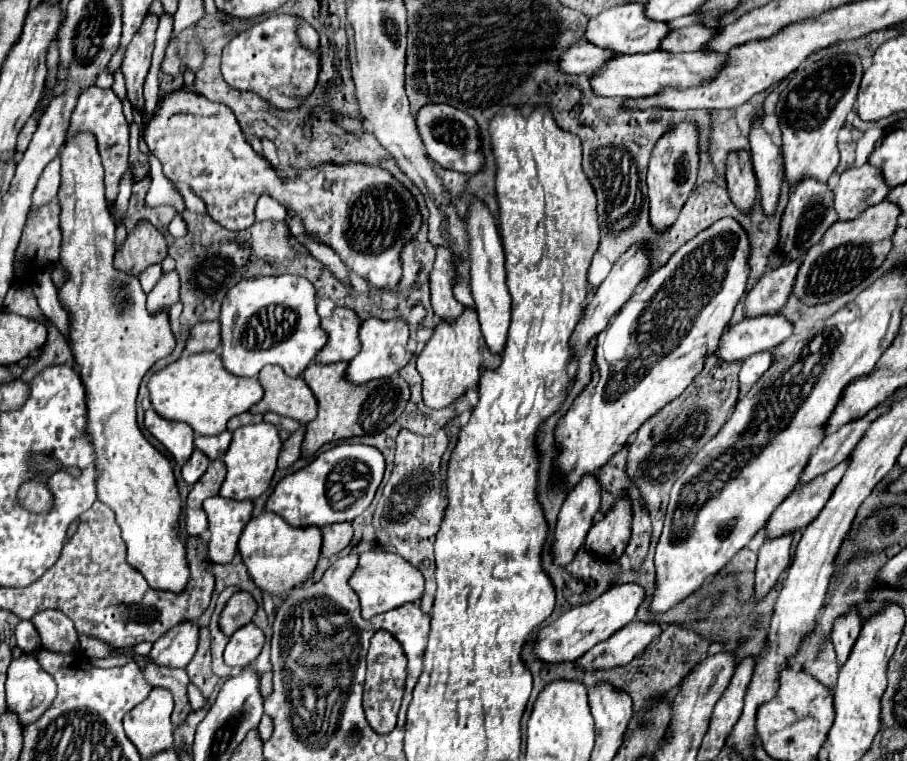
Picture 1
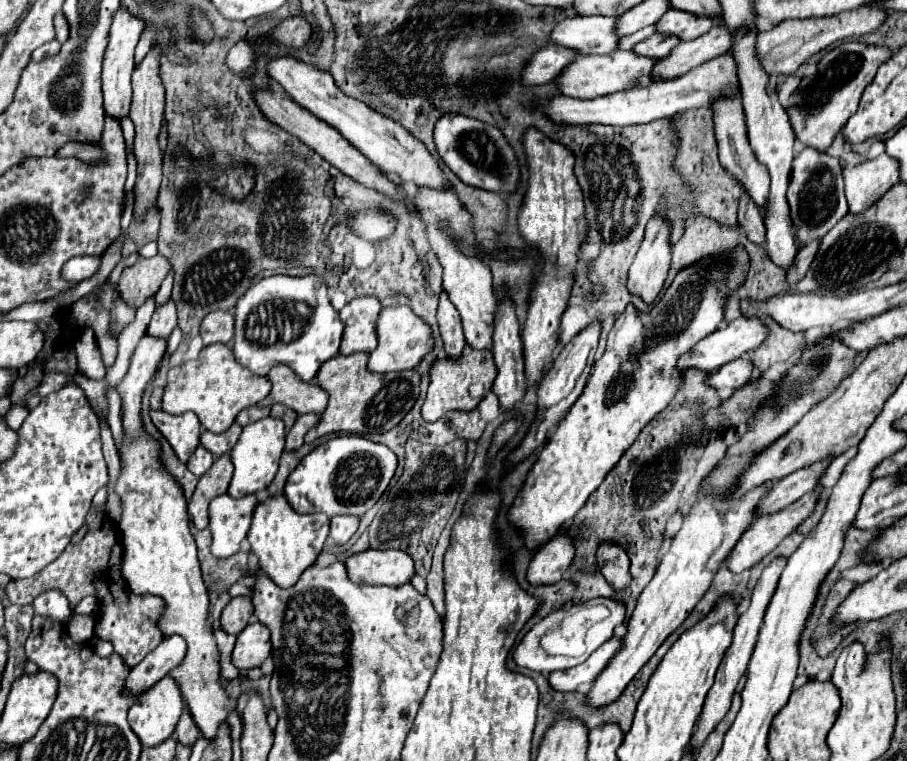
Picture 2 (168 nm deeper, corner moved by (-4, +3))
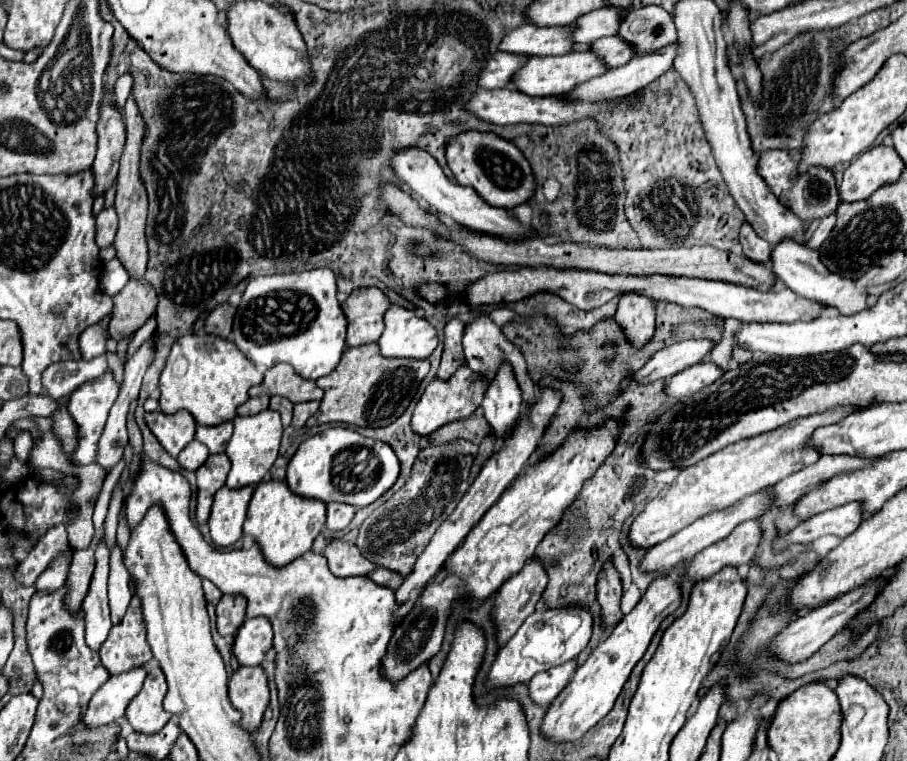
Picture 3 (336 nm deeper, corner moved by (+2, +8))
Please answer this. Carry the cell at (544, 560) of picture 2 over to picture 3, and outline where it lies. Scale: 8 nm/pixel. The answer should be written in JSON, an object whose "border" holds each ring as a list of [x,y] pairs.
{"border":[[[532,558],[528,564],[524,564],[524,568],[518,574],[514,574],[512,578],[508,578],[502,584],[502,588],[498,590],[494,608],[492,608],[492,618],[498,624],[498,644],[500,644],[500,648],[514,636],[514,632],[520,628],[520,624],[534,612],[534,606],[540,600],[542,592],[546,590],[546,584],[548,584],[548,572],[542,566],[542,560],[538,560],[538,558],[536,560]]]}

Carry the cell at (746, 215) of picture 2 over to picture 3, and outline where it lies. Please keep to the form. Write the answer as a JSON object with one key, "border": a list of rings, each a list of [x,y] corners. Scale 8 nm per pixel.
{"border":[[[748,222],[740,226],[740,244],[744,248],[744,256],[754,262],[766,262],[770,258],[772,246],[766,240],[762,240]]]}

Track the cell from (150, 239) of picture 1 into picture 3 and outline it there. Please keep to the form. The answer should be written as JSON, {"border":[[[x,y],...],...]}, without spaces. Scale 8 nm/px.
{"border":[[[130,278],[128,284],[112,296],[114,310],[108,326],[108,334],[118,340],[118,336],[126,336],[130,328],[140,328],[150,314],[156,310],[158,296],[150,282],[140,278]]]}

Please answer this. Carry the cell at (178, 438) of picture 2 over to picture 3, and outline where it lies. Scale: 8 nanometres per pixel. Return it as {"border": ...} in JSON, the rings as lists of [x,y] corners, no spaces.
{"border":[[[180,410],[176,414],[164,412],[146,412],[146,424],[158,442],[170,452],[170,456],[178,456],[180,450],[194,440],[196,420],[190,412]]]}

